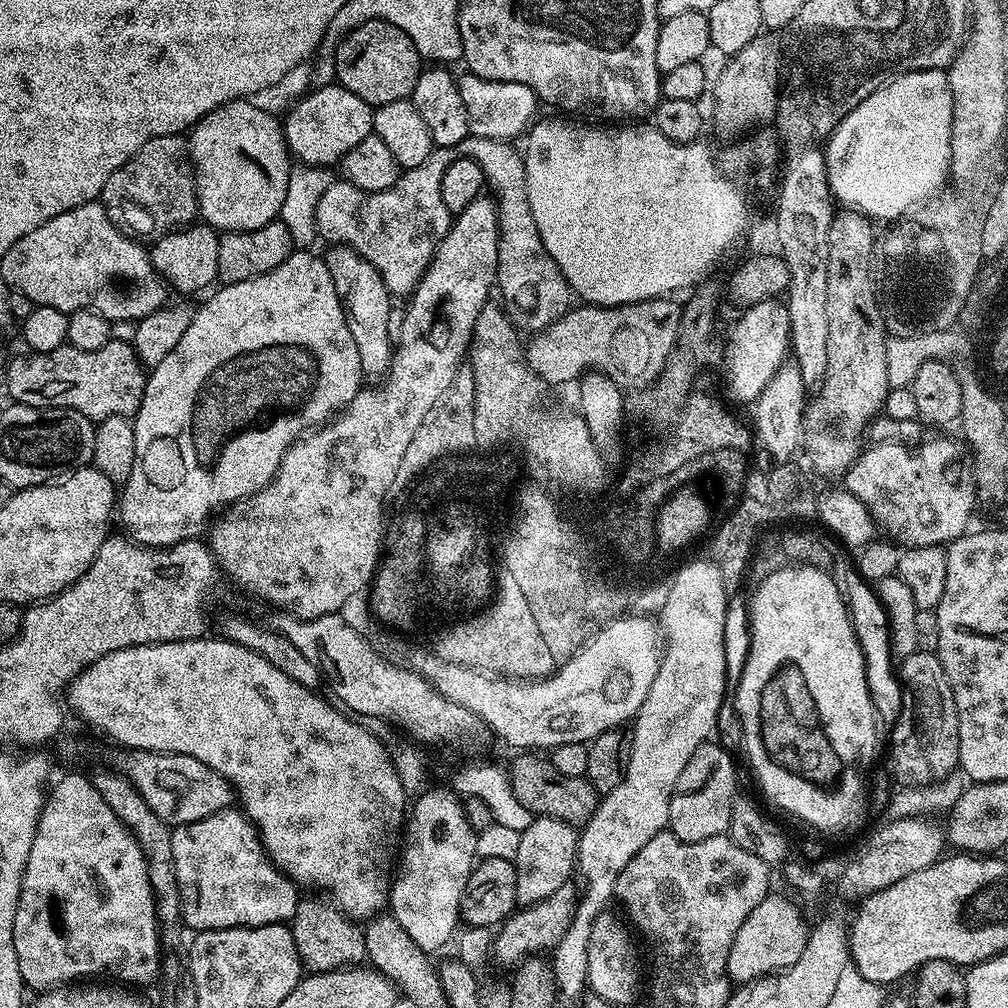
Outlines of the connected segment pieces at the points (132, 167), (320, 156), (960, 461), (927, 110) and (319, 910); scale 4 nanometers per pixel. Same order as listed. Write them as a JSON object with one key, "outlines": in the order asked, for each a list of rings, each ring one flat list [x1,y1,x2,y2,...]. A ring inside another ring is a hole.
{"outlines":[[[183,135,150,138,134,158,126,161,110,178,100,191,99,203,103,204,110,222,124,235,140,242,155,242,168,232,174,232,191,225,197,219,196,177,192,175,192,161,188,155,188,145]],[[338,82,319,85,301,97,285,115,284,137,289,151,301,163,316,167,335,165,363,138,373,133,374,112,373,105,359,98,358,94,346,90]],[[931,440,913,449,873,443,865,447,850,469,851,492,898,535,920,536,915,538,915,546,930,546,935,532,963,533,969,527,972,504,977,503,972,469,959,446,952,440],[916,495,920,500,912,500]],[[924,68,921,72,906,72,893,75,889,80,892,81,889,84,887,81,883,86,876,88,874,94,866,97,858,107,850,110,844,120,839,121,835,125,837,128,833,130,832,137,828,140,828,148,826,147,829,186,833,197,837,201,842,200,844,202,842,203,843,205,865,213,880,222,881,220,891,222,896,215,899,215,899,210,905,209,906,198,914,194,928,192,931,184,941,185,948,180,952,154,952,93,948,89,947,71,939,68]],[[297,901,290,927,301,965,309,973,339,971,365,961,363,929,329,903]]]}

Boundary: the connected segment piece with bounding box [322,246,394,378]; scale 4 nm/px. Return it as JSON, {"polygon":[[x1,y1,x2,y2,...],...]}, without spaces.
{"polygon":[[332,246,328,253,323,253,324,264,330,270,330,278,334,278,334,290,338,290,338,298,344,303,348,313,350,334,354,334,354,346,358,346,358,354,365,375,385,375,394,351,393,341,388,340,388,331,393,331,392,303,393,297,382,282,378,270,366,258,359,255,355,248,349,246]]}

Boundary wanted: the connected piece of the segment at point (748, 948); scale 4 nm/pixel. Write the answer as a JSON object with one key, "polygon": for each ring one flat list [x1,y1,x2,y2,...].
{"polygon":[[776,894,768,895,754,906,754,910,750,910,750,918,742,922,734,938,734,946,730,946,729,977,736,982,747,982,794,966,794,962,802,958,802,950,806,950,808,934,809,929,804,928,804,916,794,901]]}

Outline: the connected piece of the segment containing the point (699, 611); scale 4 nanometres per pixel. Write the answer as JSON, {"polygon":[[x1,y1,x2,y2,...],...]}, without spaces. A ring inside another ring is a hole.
{"polygon":[[707,559,696,560,688,564,676,576,676,581,668,584,669,598,666,606,658,613,658,624,662,629,662,655,657,676,645,701,631,725,632,749,630,750,630,766,626,766,626,774,614,790,603,793,597,803,596,813,583,825,578,836,578,872,588,879,586,892,582,894,576,905,574,922,570,930,555,946,551,955,552,969,557,981,580,980,588,978,588,943,590,942,590,926,594,926,594,918,609,907,608,899,613,899,618,874,626,870,626,862,662,831,668,828,670,814,670,798,681,783,686,762,698,749,704,747,708,736,716,728,716,719,720,716,720,703,724,700,724,671,728,668,728,660,724,657,724,623,728,620,729,593,722,586,722,574,714,562]]}

